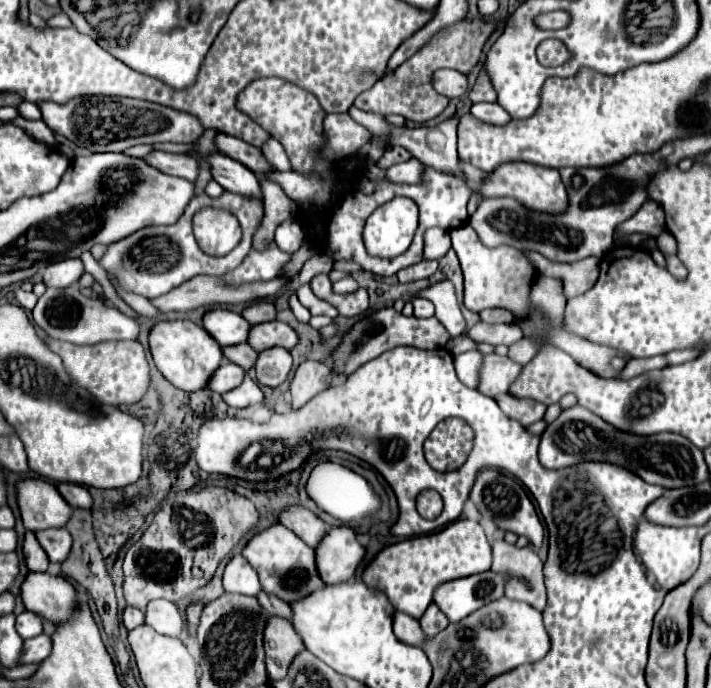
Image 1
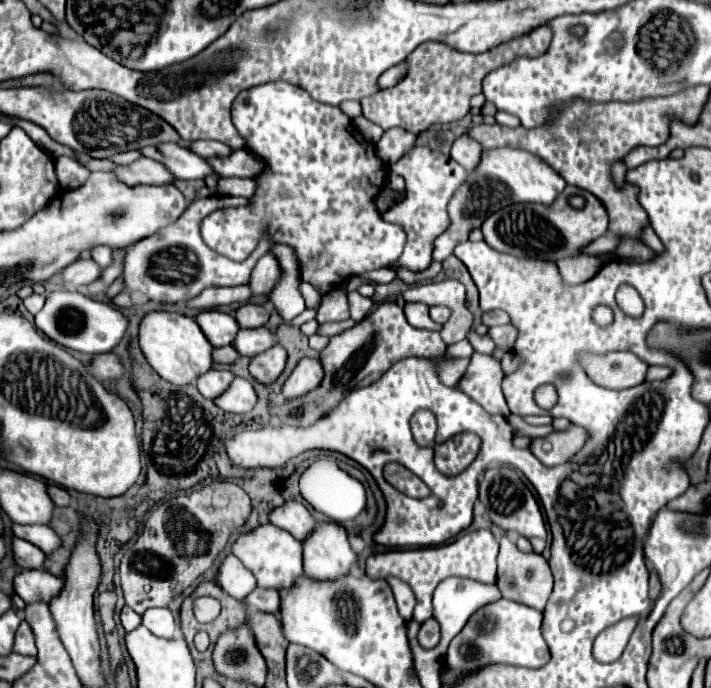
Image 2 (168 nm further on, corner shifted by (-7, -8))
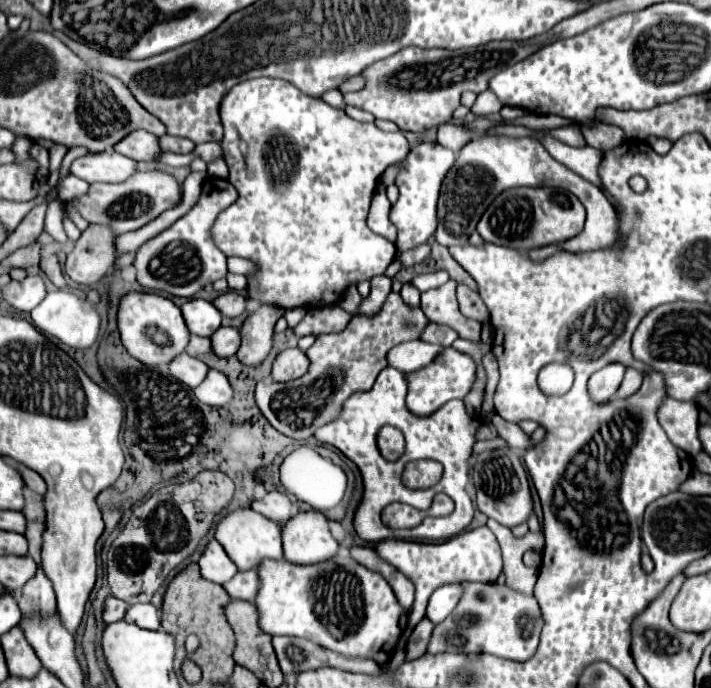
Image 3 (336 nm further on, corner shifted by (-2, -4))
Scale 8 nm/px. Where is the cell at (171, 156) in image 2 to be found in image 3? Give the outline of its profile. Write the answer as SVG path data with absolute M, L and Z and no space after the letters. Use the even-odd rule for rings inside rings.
M136 130L130 132L130 136L126 136L120 144L114 146L114 150L118 154L124 154L136 162L158 162L156 158L160 156L162 148L158 142L158 136L152 136L144 130Z

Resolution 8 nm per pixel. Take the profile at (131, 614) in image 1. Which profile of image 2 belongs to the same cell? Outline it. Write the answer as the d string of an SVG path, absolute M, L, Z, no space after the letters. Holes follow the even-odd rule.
M123 606L123 610L121 610L121 624L123 624L125 632L131 632L131 630L135 630L141 624L141 616L135 610L131 610L129 606Z

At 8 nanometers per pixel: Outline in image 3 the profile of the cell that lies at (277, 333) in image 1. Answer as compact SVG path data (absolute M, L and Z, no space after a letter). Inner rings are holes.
M220 326L210 340L212 340L212 352L220 358L228 358L238 352L242 336L240 330L234 326Z

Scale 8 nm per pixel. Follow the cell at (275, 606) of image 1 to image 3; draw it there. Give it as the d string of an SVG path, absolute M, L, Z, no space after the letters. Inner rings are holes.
M254 570L238 572L230 582L224 584L224 588L234 600L254 602L256 600L256 592L260 588L260 578L258 578L258 574Z

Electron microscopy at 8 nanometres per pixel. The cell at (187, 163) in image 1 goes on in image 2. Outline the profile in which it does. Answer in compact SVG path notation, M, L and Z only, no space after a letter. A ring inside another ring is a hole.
M139 158L127 166L115 166L111 172L117 176L117 180L129 186L171 184L173 182L173 176L169 174L169 170L165 170L165 166L149 158Z

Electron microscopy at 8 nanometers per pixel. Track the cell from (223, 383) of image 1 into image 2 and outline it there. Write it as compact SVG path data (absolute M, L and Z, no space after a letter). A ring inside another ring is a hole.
M211 370L211 372L205 372L205 374L201 374L197 380L195 380L195 386L197 386L197 390L205 396L205 398L209 398L209 400L213 400L215 396L219 396L229 384L231 384L231 380L233 380L235 376L231 374L231 372L227 372L227 370Z

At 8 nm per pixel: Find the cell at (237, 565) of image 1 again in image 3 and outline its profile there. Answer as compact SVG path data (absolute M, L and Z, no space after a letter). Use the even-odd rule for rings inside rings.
M210 540L210 544L206 546L204 554L198 560L198 566L202 576L216 584L226 584L238 572L236 564L228 558L224 548L216 540Z

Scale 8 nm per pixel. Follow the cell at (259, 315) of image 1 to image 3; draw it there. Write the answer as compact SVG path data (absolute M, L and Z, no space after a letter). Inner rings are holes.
M230 290L226 294L220 294L216 300L214 300L214 306L220 310L222 316L226 318L238 318L246 312L246 298L240 296L238 292Z

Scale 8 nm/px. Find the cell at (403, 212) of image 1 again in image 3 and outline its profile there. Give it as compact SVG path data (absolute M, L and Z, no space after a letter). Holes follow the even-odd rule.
M256 78L256 80L248 80L248 82L240 82L236 84L222 100L220 104L220 116L222 116L222 124L224 124L224 138L222 138L222 148L224 148L224 160L230 168L230 176L228 182L232 182L232 186L238 190L238 200L220 212L218 220L214 222L210 236L214 240L214 244L226 254L226 256L240 256L240 258L250 258L256 260L256 264L260 264L260 270L248 278L248 292L250 298L258 298L264 304L274 304L274 306L282 306L282 308L298 308L298 306L328 306L328 304L336 304L342 294L346 292L348 286L358 284L362 280L368 280L372 276L384 274L384 270L388 268L388 264L396 258L396 246L386 240L380 234L374 234L368 224L366 224L366 216L368 216L368 208L370 208L370 200L372 194L376 190L382 172L400 162L410 146L408 140L404 138L402 132L394 132L394 134L386 134L382 130L378 130L374 124L362 124L356 122L352 118L348 118L348 114L344 110L332 108L328 106L324 100L320 98L310 98L306 94L302 94L296 86L284 82L284 80L276 80L276 78ZM228 128L236 128L238 132L238 140L228 140ZM248 142L248 152L242 154L240 144Z

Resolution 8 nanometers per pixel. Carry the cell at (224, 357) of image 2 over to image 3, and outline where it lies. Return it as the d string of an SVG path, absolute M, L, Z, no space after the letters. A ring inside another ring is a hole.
M192 336L190 344L186 348L186 354L190 356L200 356L200 354L210 354L212 352L212 344L210 338L200 338L200 336Z

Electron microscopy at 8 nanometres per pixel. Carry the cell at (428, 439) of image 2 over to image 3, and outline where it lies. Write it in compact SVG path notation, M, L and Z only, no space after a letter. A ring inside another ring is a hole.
M446 348L430 366L408 374L408 396L406 406L414 416L430 416L444 402L452 398L466 398L476 382L476 362L470 354L456 352L454 348Z

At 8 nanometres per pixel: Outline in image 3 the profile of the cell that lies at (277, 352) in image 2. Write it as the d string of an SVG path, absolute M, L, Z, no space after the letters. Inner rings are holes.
M260 306L242 326L242 346L238 350L238 360L244 366L260 366L272 350L274 344L274 324L284 314L280 306Z

